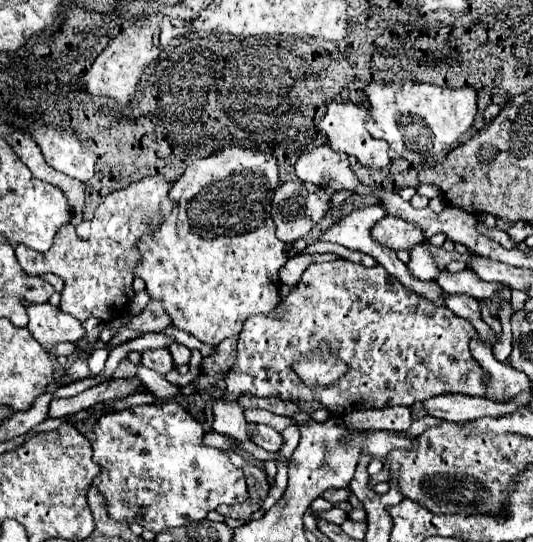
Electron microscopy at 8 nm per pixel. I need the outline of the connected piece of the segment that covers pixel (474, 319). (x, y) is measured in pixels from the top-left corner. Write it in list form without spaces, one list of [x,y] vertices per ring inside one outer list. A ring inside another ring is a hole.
[[[446,294],[446,306],[460,318],[468,320],[476,330],[478,334],[482,336],[484,342],[488,342],[488,346],[494,344],[494,332],[488,328],[488,324],[482,320],[480,316],[480,304],[476,298],[470,298],[470,296],[456,296],[456,294]]]

